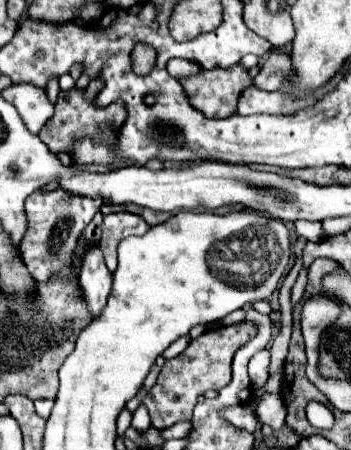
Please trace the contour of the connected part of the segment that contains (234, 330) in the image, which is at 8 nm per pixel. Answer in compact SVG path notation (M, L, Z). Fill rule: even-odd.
M239 322L233 326L223 326L213 332L205 332L191 340L191 344L171 360L165 360L155 386L147 392L143 404L151 414L151 426L157 430L169 428L179 420L191 420L191 412L197 404L201 390L219 390L231 382L231 360L237 348L247 344L257 334L255 324Z

